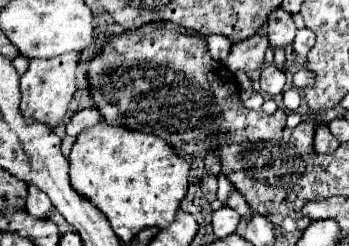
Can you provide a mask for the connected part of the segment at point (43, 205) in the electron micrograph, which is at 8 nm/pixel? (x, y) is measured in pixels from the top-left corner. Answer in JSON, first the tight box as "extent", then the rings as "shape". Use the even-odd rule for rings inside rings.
{"extent":[26,185,56,219],"shape":[[[30,185],[28,191],[30,191],[30,195],[28,195],[28,199],[26,199],[26,211],[28,211],[30,215],[34,215],[34,217],[48,219],[48,217],[56,211],[54,205],[50,203],[48,195],[42,193],[42,191],[38,191],[38,189],[32,187],[32,185]]]}

